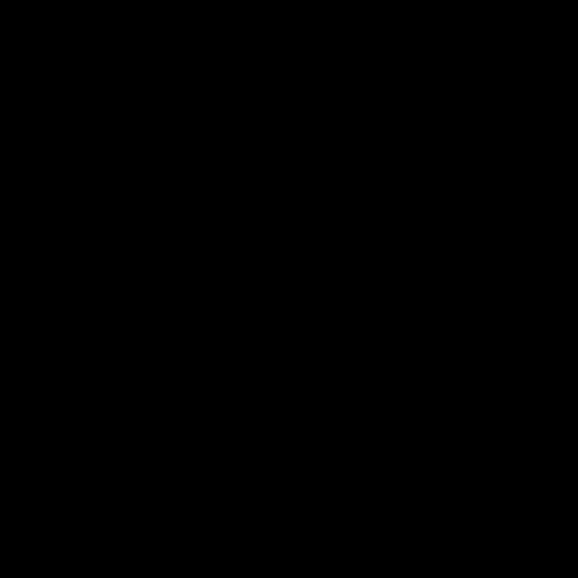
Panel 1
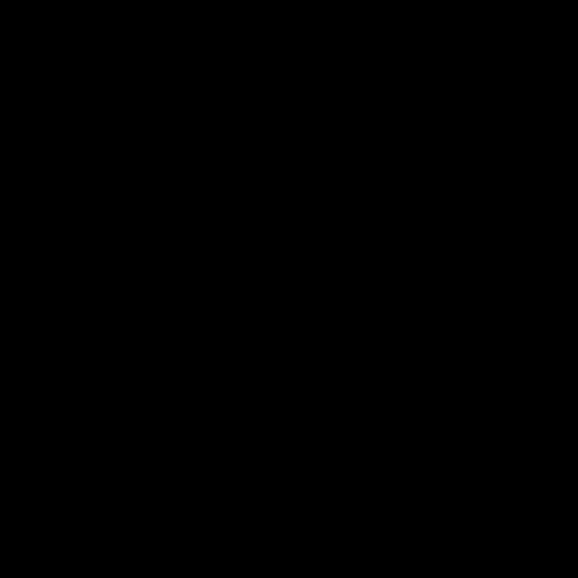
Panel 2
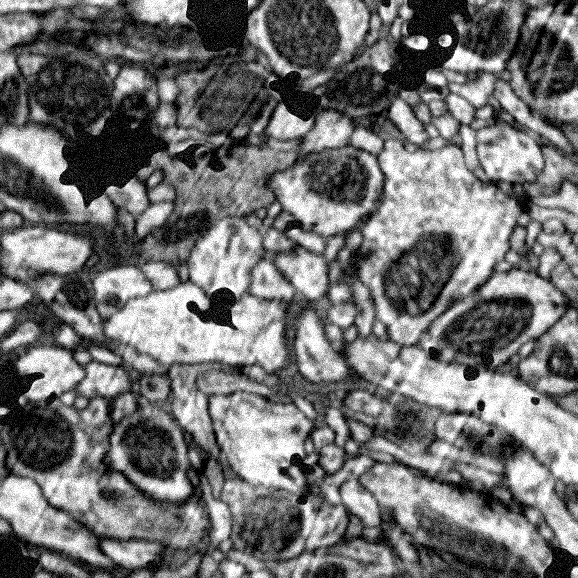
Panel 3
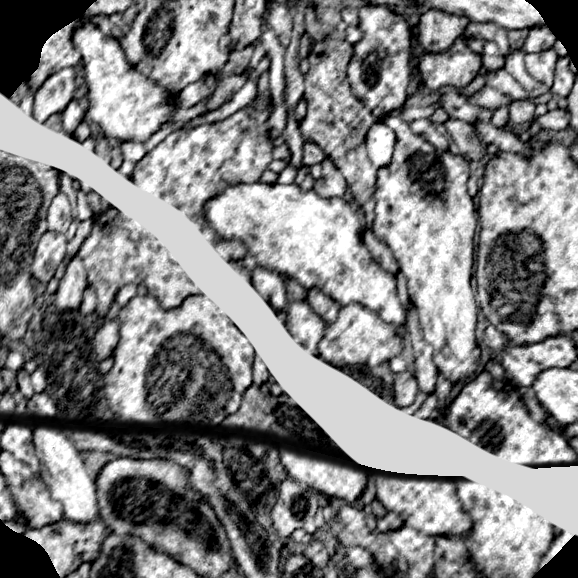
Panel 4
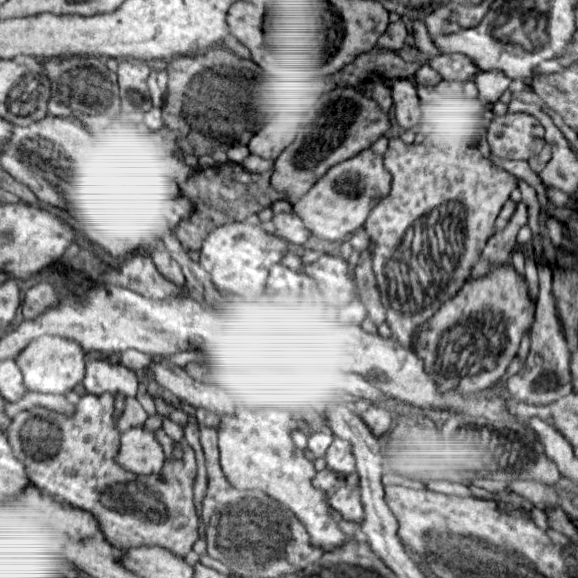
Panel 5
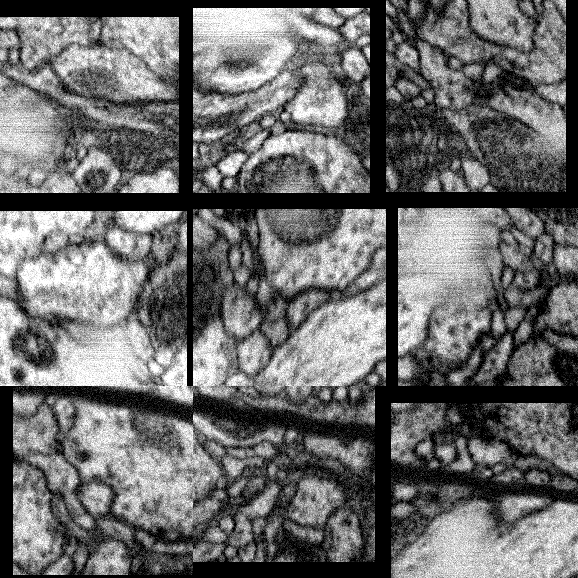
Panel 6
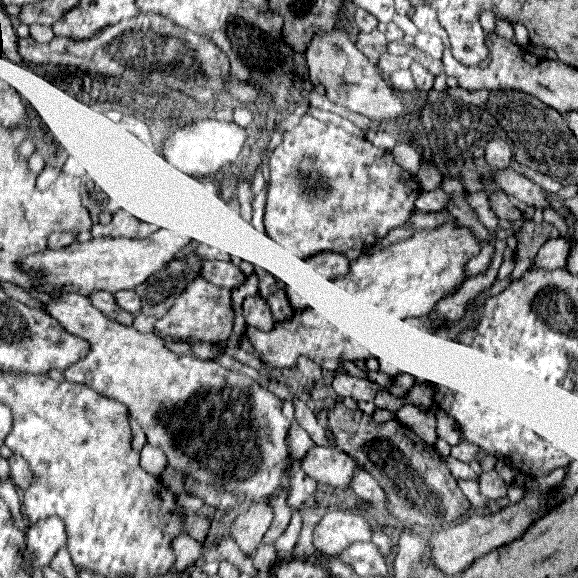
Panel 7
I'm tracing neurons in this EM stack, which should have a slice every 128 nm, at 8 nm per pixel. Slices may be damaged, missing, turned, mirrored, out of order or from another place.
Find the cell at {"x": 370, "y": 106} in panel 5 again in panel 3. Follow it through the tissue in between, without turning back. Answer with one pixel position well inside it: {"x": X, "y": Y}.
{"x": 334, "y": 130}

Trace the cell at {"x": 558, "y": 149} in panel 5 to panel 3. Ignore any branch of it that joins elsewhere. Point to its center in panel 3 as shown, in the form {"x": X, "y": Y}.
{"x": 572, "y": 200}

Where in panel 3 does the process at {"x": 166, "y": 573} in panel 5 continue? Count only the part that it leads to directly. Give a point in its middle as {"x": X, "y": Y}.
{"x": 132, "y": 555}

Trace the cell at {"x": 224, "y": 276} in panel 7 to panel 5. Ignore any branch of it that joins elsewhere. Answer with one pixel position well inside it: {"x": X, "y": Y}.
{"x": 330, "y": 273}

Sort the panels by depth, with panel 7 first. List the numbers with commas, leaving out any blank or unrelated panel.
7, 6, 4, 3, 5

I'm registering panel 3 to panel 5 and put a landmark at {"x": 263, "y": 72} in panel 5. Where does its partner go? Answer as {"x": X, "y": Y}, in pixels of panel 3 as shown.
{"x": 268, "y": 67}

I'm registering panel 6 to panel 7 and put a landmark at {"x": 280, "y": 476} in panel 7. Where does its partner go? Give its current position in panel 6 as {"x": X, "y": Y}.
{"x": 269, "y": 438}

